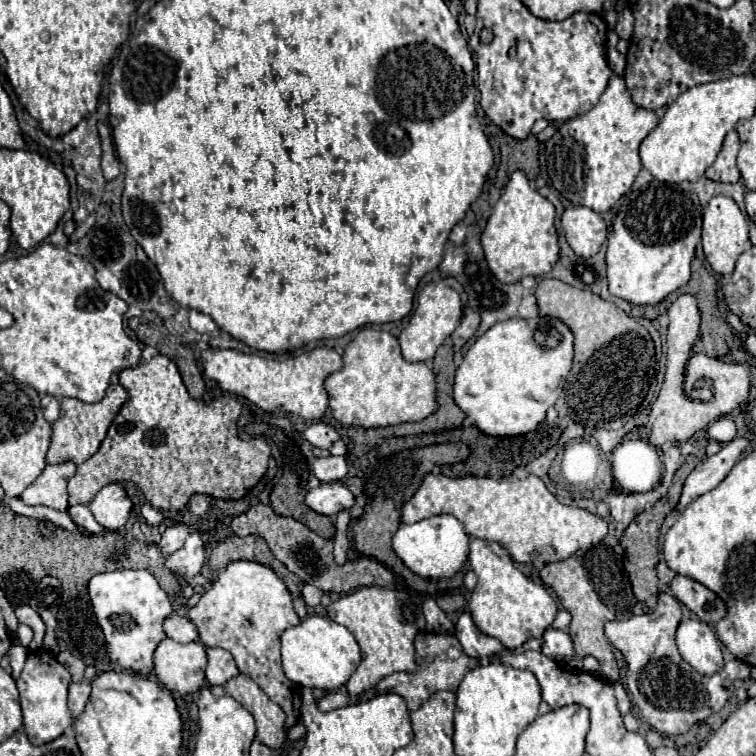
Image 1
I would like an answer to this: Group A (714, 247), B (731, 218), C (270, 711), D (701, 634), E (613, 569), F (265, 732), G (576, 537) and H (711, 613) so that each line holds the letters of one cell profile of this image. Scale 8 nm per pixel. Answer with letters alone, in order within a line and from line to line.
A B
C F
D
E
G
H

